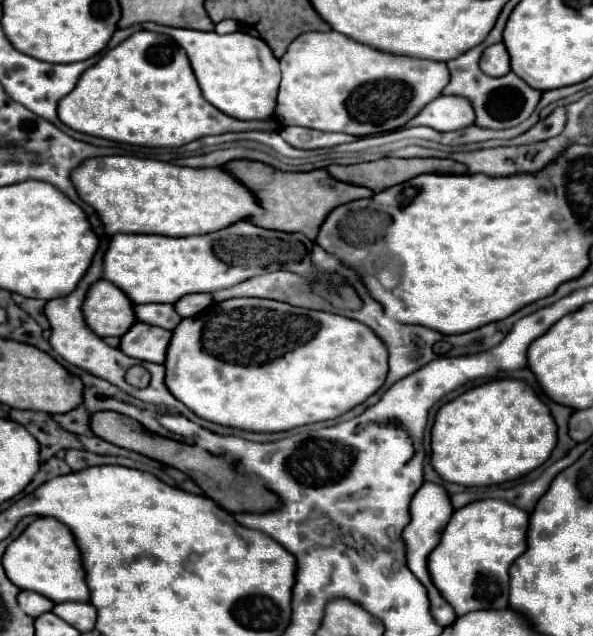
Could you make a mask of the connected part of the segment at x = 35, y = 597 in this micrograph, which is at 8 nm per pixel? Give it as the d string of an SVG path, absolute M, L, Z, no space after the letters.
M23 590L17 600L19 600L21 610L25 614L29 614L31 618L37 618L37 616L41 616L41 614L45 614L45 612L49 612L53 608L53 600L41 596L37 592L29 592L29 590Z

